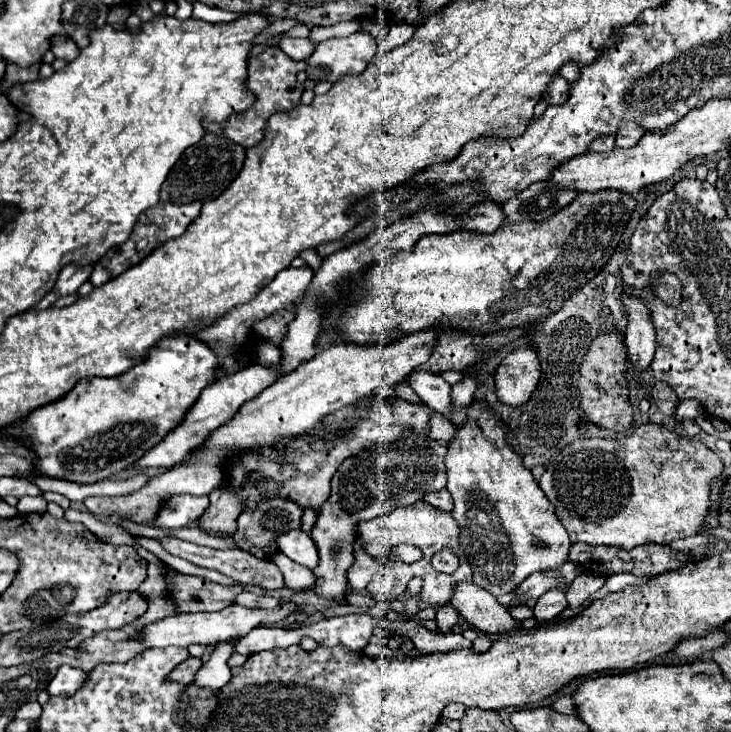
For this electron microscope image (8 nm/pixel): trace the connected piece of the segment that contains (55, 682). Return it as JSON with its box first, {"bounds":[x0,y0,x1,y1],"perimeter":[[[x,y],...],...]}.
{"bounds":[47,665,87,695],"perimeter":[[[61,665],[57,675],[51,679],[47,693],[49,695],[73,695],[83,685],[85,675],[87,675],[85,671],[79,671],[69,665]]]}

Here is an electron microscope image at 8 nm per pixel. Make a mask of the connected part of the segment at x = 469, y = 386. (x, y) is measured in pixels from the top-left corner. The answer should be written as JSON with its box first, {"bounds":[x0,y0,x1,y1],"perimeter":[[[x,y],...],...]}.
{"bounds":[453,377,477,407],"perimeter":[[[465,377],[461,383],[453,385],[453,399],[455,399],[455,403],[459,403],[459,407],[461,407],[461,405],[467,407],[467,405],[473,401],[475,387],[477,387],[477,383],[475,383],[475,379],[471,379],[471,377]]]}

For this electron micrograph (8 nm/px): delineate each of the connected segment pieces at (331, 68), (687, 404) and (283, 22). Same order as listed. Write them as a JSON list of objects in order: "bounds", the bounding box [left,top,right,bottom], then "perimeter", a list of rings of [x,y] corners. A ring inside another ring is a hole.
[{"bounds":[307,31,379,83],"perimeter":[[[357,31],[349,37],[333,37],[327,41],[317,43],[313,55],[307,59],[307,75],[313,81],[331,81],[335,83],[341,75],[359,75],[365,67],[375,59],[379,47],[379,39],[373,37],[369,31]]]},{"bounds":[675,399,701,426],"perimeter":[[[689,399],[689,401],[681,401],[681,403],[679,403],[679,407],[677,407],[675,415],[675,420],[678,426],[682,426],[683,419],[694,419],[698,415],[701,415],[701,405],[699,405],[697,401]]]},{"bounds":[255,19,303,43],"perimeter":[[[277,19],[259,39],[255,39],[255,43],[263,43],[267,37],[277,35],[277,33],[285,33],[285,31],[289,31],[291,27],[297,27],[297,25],[303,25],[303,23],[301,23],[301,21],[295,21],[295,19]]]}]

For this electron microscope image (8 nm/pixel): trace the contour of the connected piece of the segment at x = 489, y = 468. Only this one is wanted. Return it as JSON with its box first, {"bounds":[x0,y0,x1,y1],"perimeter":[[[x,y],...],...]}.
{"bounds":[445,401,571,597],"perimeter":[[[473,401],[469,405],[469,415],[471,419],[467,421],[467,427],[459,427],[457,435],[449,441],[449,451],[445,457],[445,467],[449,475],[447,491],[451,493],[455,503],[453,517],[461,527],[459,545],[473,569],[473,583],[489,591],[493,597],[501,597],[515,591],[517,585],[525,579],[525,575],[537,571],[551,571],[565,565],[571,539],[563,529],[561,521],[557,519],[555,507],[547,501],[545,493],[535,483],[531,471],[523,467],[521,459],[507,443],[505,431],[499,421],[501,417],[491,411],[483,401]]]}

